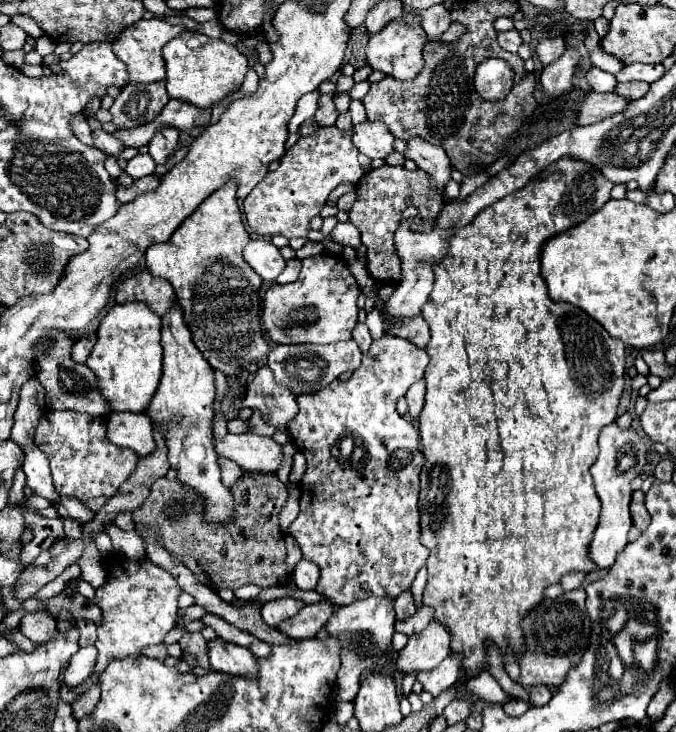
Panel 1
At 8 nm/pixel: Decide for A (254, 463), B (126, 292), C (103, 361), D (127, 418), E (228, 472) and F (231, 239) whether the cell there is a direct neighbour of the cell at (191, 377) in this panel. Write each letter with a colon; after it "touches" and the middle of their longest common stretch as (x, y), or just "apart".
A: touches (214, 448)
B: touches (168, 308)
C: touches (161, 363)
D: touches (150, 417)
E: touches (220, 474)
F: touches (192, 336)

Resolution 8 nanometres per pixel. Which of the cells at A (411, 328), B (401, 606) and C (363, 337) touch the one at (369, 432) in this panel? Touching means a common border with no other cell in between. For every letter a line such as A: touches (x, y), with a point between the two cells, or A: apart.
A: touches (406, 339)
B: touches (402, 592)
C: touches (369, 347)

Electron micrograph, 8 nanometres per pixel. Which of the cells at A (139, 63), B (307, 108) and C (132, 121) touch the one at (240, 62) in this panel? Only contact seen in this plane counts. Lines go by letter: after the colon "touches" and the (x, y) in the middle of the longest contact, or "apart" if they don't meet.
A: touches (161, 52)
B: apart
C: touches (165, 90)

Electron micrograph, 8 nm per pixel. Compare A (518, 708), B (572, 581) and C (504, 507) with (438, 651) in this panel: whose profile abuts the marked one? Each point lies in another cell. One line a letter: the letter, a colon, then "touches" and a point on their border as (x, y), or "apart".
A: apart
B: apart
C: touches (448, 629)

